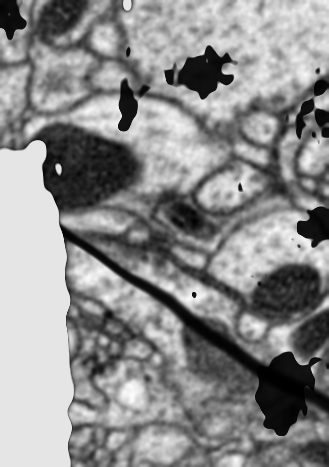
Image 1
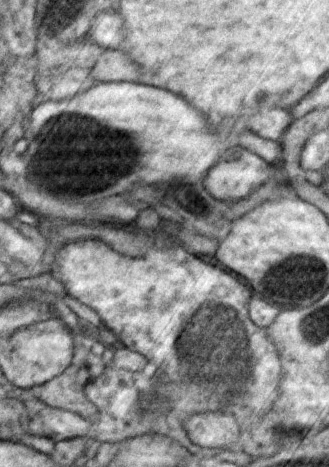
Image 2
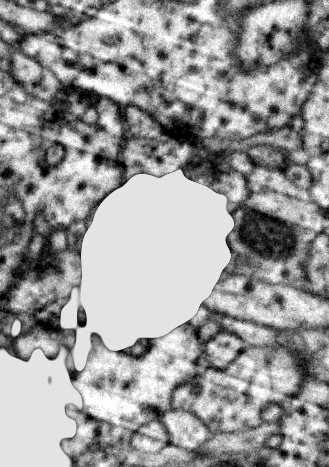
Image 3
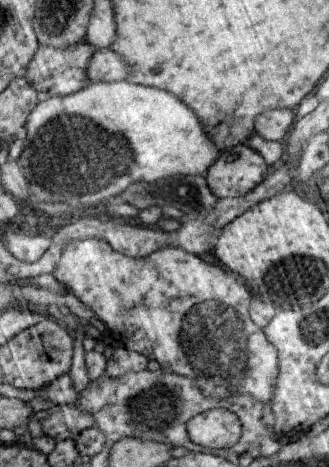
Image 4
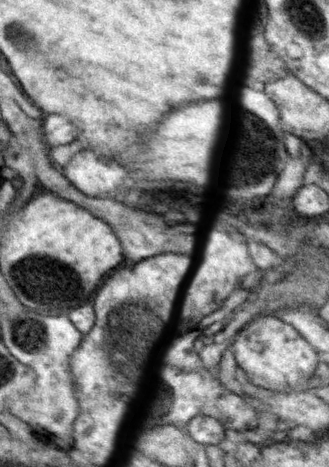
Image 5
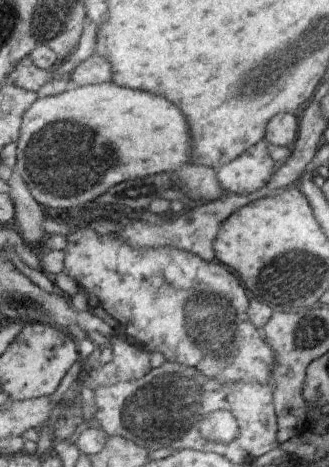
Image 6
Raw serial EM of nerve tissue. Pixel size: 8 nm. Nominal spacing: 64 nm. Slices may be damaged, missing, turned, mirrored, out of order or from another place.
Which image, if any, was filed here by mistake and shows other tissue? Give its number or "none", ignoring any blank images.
3

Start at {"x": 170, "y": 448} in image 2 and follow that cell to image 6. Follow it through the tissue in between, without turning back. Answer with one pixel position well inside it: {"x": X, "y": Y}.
{"x": 120, "y": 459}

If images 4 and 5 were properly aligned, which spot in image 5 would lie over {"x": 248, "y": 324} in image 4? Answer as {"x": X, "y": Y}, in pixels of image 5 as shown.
{"x": 97, "y": 330}

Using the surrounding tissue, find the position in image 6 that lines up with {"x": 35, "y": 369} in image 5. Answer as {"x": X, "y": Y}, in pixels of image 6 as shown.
{"x": 307, "y": 364}

